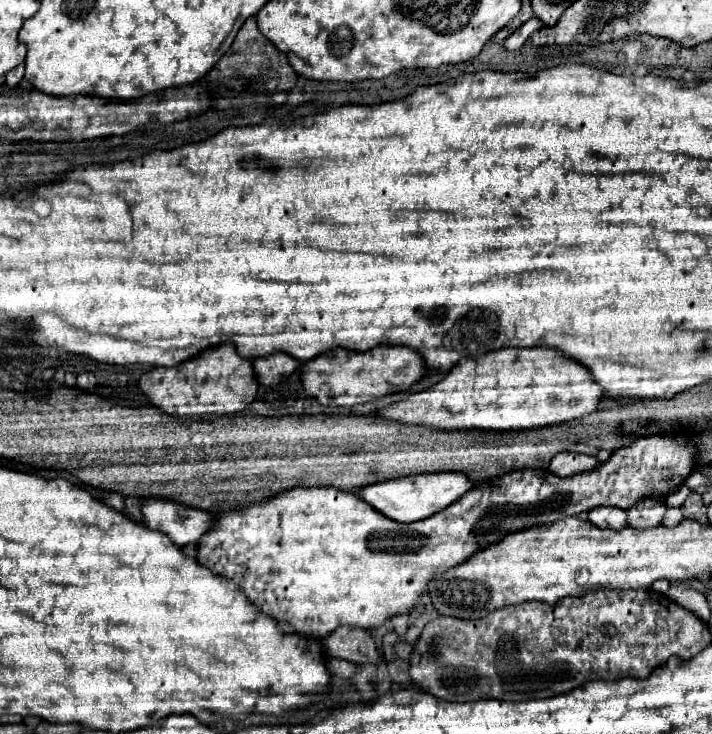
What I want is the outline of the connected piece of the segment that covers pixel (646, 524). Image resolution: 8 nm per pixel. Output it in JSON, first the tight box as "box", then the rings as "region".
{"box":[629,499,667,529],"region":[[[643,499],[629,509],[629,525],[637,529],[651,529],[663,521],[667,505],[653,499]]]}

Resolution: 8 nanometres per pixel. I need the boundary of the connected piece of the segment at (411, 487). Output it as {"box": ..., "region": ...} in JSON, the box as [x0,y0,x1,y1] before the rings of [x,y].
{"box":[359,471,477,523],"region":[[[443,471],[443,473],[427,473],[427,475],[411,475],[411,477],[391,479],[391,481],[379,481],[379,483],[363,487],[359,491],[359,495],[385,517],[395,519],[399,523],[413,523],[413,521],[427,519],[427,517],[439,513],[441,509],[449,507],[451,503],[459,501],[475,485],[477,485],[477,481],[473,481],[465,473]]]}

